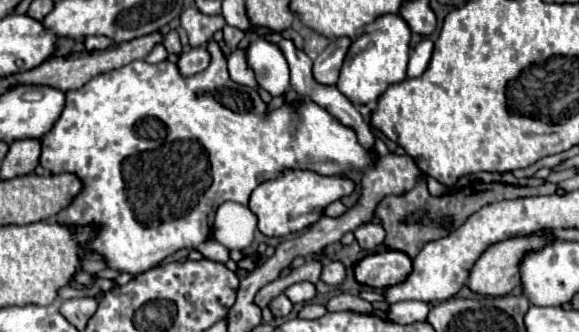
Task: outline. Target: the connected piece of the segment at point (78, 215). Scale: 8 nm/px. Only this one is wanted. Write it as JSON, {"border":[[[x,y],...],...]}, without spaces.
{"border":[[[211,41],[207,45],[209,53],[211,53],[211,63],[205,71],[195,73],[191,77],[183,77],[177,69],[177,63],[171,61],[161,61],[157,65],[151,65],[147,61],[133,61],[125,67],[113,69],[109,73],[101,73],[97,77],[93,77],[89,83],[85,83],[81,89],[73,89],[67,91],[67,103],[65,103],[65,111],[59,117],[59,121],[53,125],[53,129],[41,137],[43,143],[43,151],[41,151],[41,165],[49,171],[49,173],[73,173],[77,175],[77,179],[83,183],[83,193],[79,193],[75,197],[73,203],[69,203],[63,211],[57,213],[55,221],[63,227],[69,229],[77,229],[77,227],[91,227],[95,231],[95,239],[87,243],[87,251],[91,253],[99,253],[105,261],[105,265],[109,269],[117,269],[129,275],[137,275],[143,273],[155,265],[159,265],[165,257],[173,255],[179,249],[197,249],[197,245],[201,245],[203,241],[209,239],[211,231],[213,231],[213,217],[217,207],[221,205],[221,201],[235,201],[241,205],[249,203],[249,195],[251,191],[261,183],[261,181],[269,181],[269,179],[277,179],[281,173],[289,171],[289,169],[309,169],[315,171],[319,175],[343,175],[355,169],[373,169],[375,167],[375,159],[377,159],[377,149],[365,149],[359,141],[357,141],[357,133],[355,129],[339,123],[339,119],[335,119],[331,113],[327,113],[323,107],[319,107],[313,101],[295,101],[295,103],[283,103],[279,109],[269,111],[267,103],[261,99],[261,95],[251,89],[251,87],[243,87],[231,81],[229,73],[227,73],[227,61],[219,49],[219,45],[215,41]]]}

